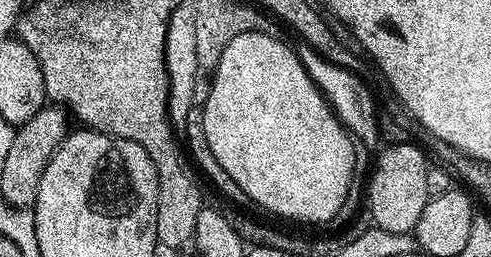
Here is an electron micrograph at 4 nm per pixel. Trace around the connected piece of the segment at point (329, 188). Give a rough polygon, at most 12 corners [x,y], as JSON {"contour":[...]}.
{"contour":[[279,36],[226,43],[206,143],[254,204],[329,220],[357,146]]}

